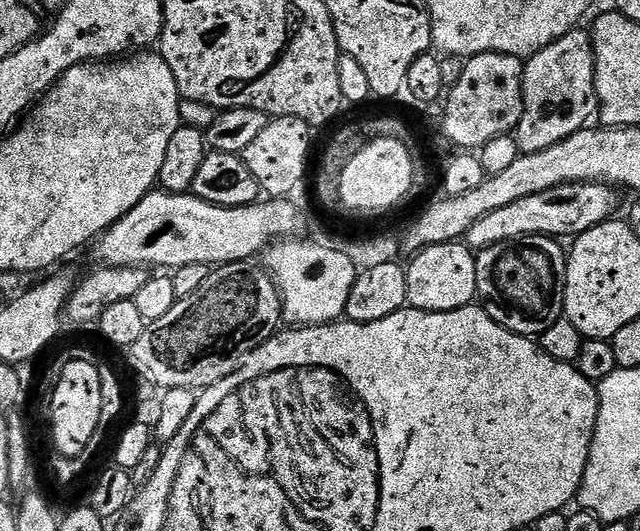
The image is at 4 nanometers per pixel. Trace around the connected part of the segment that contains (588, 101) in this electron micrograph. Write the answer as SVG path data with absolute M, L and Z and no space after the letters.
M576 27L570 29L561 39L549 43L532 57L526 58L523 67L523 114L519 120L519 128L513 136L519 144L520 153L536 153L545 151L545 147L553 147L578 129L588 124L590 117L597 113L595 100L595 47L591 44L591 35L586 28Z

